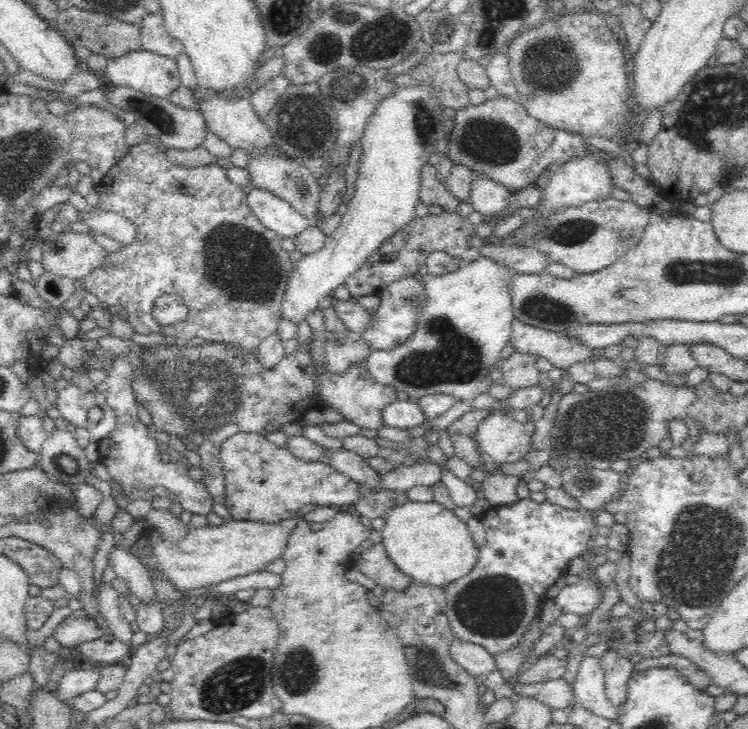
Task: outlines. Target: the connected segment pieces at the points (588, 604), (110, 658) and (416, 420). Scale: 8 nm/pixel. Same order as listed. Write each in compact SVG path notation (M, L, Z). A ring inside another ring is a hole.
M583 575L576 584L562 588L555 602L563 612L588 616L601 603L602 593L595 581Z
M110 630L97 639L74 646L84 659L106 662L108 665L125 663L129 656L128 647L118 640Z
M401 397L384 407L382 420L385 426L390 426L390 428L410 431L428 418L424 416L423 409L418 401Z

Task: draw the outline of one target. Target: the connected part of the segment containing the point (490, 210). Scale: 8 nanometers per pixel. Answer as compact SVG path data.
M476 173L473 176L469 192L470 203L476 212L484 214L486 220L510 215L506 207L510 203L511 194L506 187L482 174Z

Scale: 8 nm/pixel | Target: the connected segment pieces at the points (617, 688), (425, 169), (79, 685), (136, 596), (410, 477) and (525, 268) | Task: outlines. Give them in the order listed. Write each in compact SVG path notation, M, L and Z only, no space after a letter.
M613 648L601 656L601 665L607 698L615 707L620 707L626 700L627 684L633 673L635 659L620 656Z
M424 164L420 172L420 201L427 204L438 204L446 212L454 212L459 206L458 199L448 187L438 179L437 166Z
M96 667L94 670L70 668L52 693L59 701L66 703L79 694L84 694L91 690L96 691L100 671L101 667Z
M131 547L112 548L108 555L108 564L108 568L114 570L113 576L124 580L134 602L148 604L157 600L153 578L140 562L139 556L131 551Z
M433 462L398 464L392 472L380 474L382 489L397 492L409 491L415 486L432 487L441 481L442 468Z
M490 239L484 241L479 249L481 256L491 258L520 274L540 274L550 264L549 258L533 247L501 246L496 244L495 239Z

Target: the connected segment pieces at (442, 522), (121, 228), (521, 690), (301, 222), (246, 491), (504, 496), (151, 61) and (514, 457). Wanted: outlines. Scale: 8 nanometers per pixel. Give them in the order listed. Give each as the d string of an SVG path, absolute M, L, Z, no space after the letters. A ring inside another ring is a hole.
M408 501L402 506L390 508L385 518L381 543L396 569L411 581L444 588L474 570L479 549L472 540L467 523L461 521L453 510L444 509L434 501Z
M97 206L89 213L80 211L79 221L86 224L93 235L102 235L105 240L115 239L122 248L132 246L138 238L135 224L116 213L102 211Z
M563 678L549 680L536 684L511 682L512 693L520 696L533 696L536 700L547 704L552 710L566 711L566 707L575 704L573 685L566 683Z
M252 187L246 198L258 220L282 239L294 239L312 225L308 218L294 210L286 200L268 190Z
M257 433L234 434L220 450L224 473L224 507L236 521L274 523L292 519L307 504L341 508L357 504L360 486L322 462L305 462L286 448L279 448Z
M501 472L488 473L479 486L479 493L491 507L510 506L519 500L516 491L519 480L516 476L506 476Z
M140 48L138 51L124 53L118 58L107 59L105 71L102 74L109 86L126 86L143 94L168 99L174 90L180 90L182 86L176 58L168 58L154 54Z
M497 410L489 414L478 426L474 435L477 449L490 466L517 463L531 448L531 436L524 422Z

